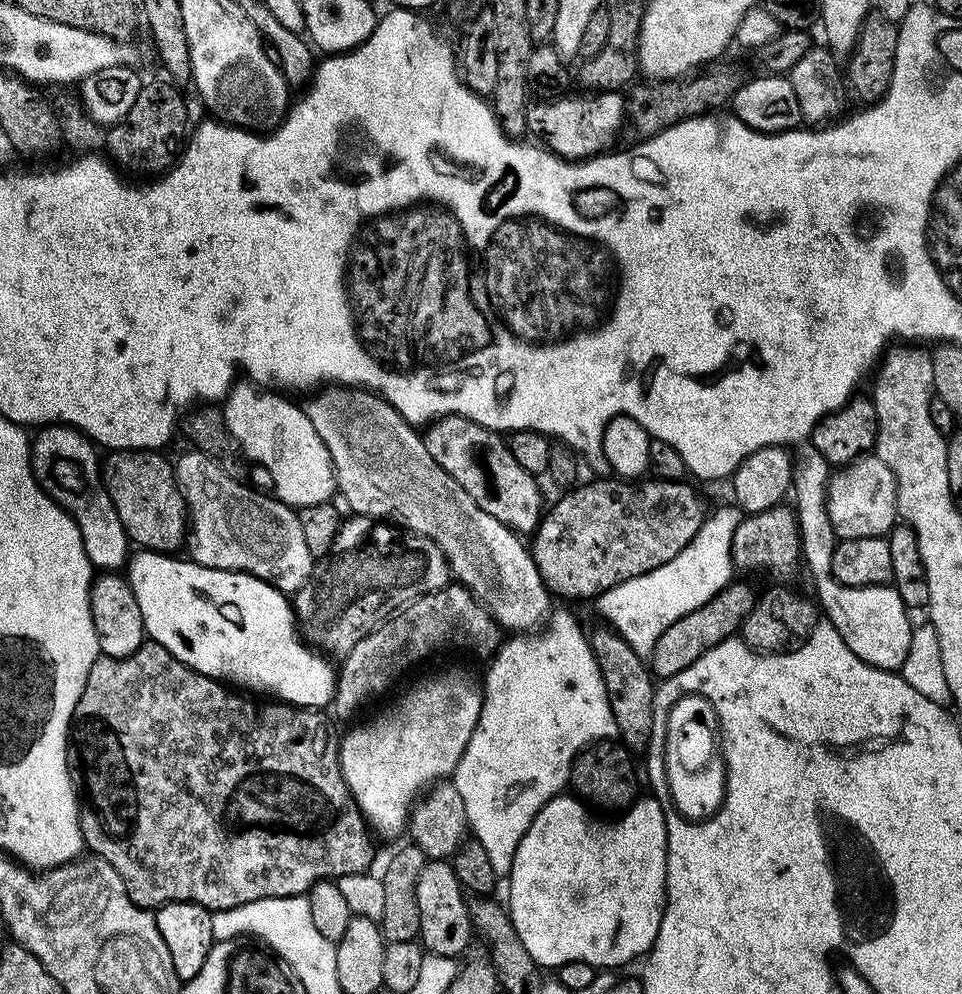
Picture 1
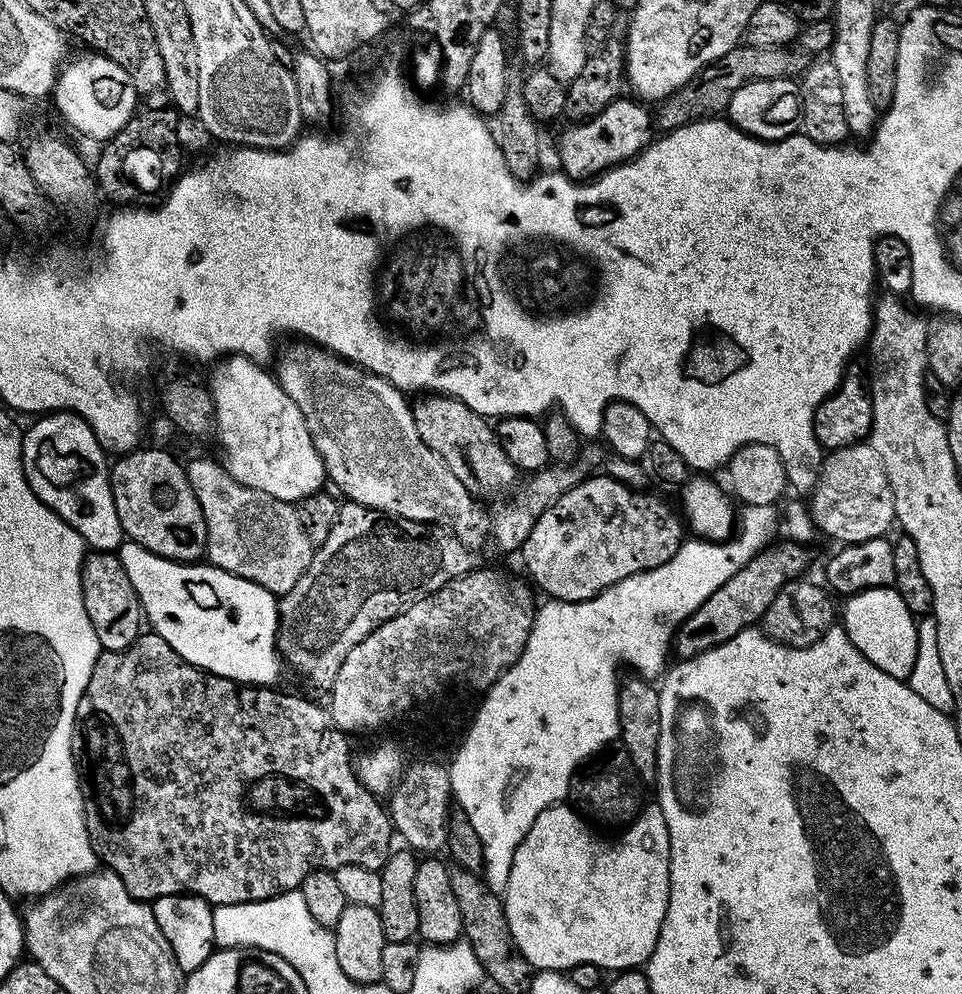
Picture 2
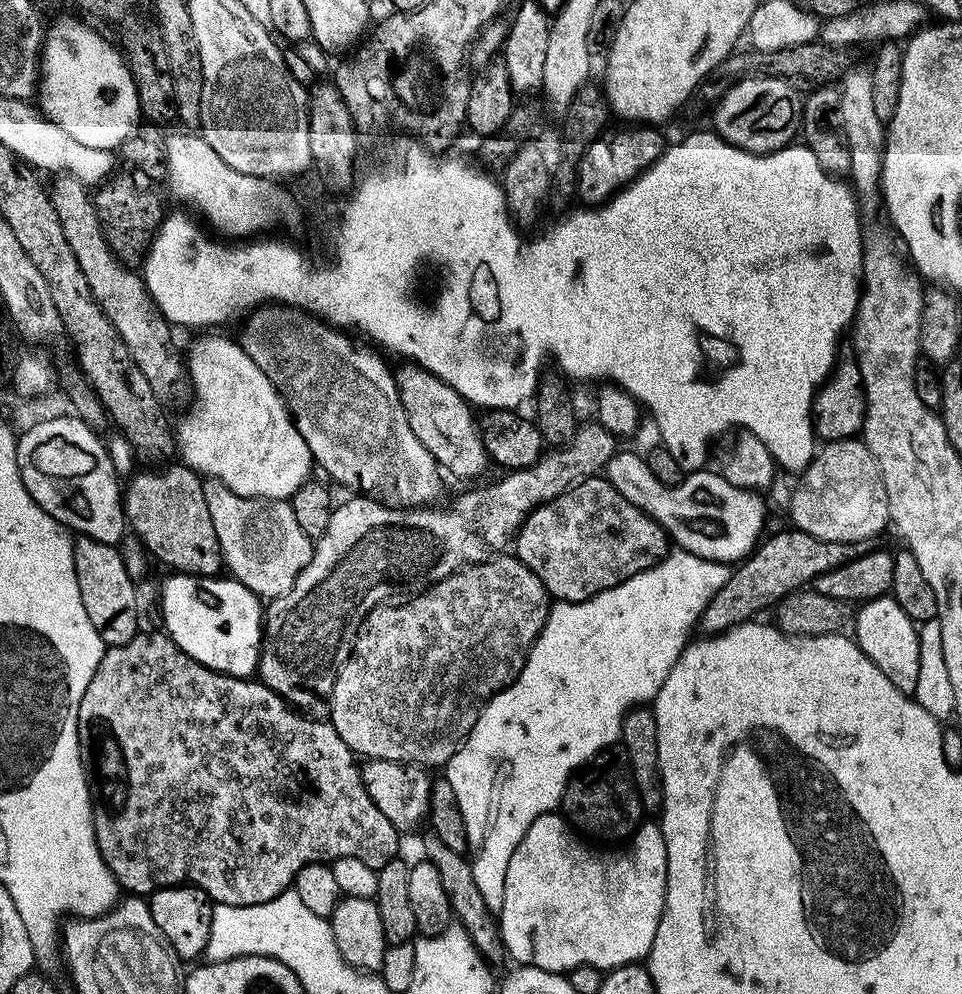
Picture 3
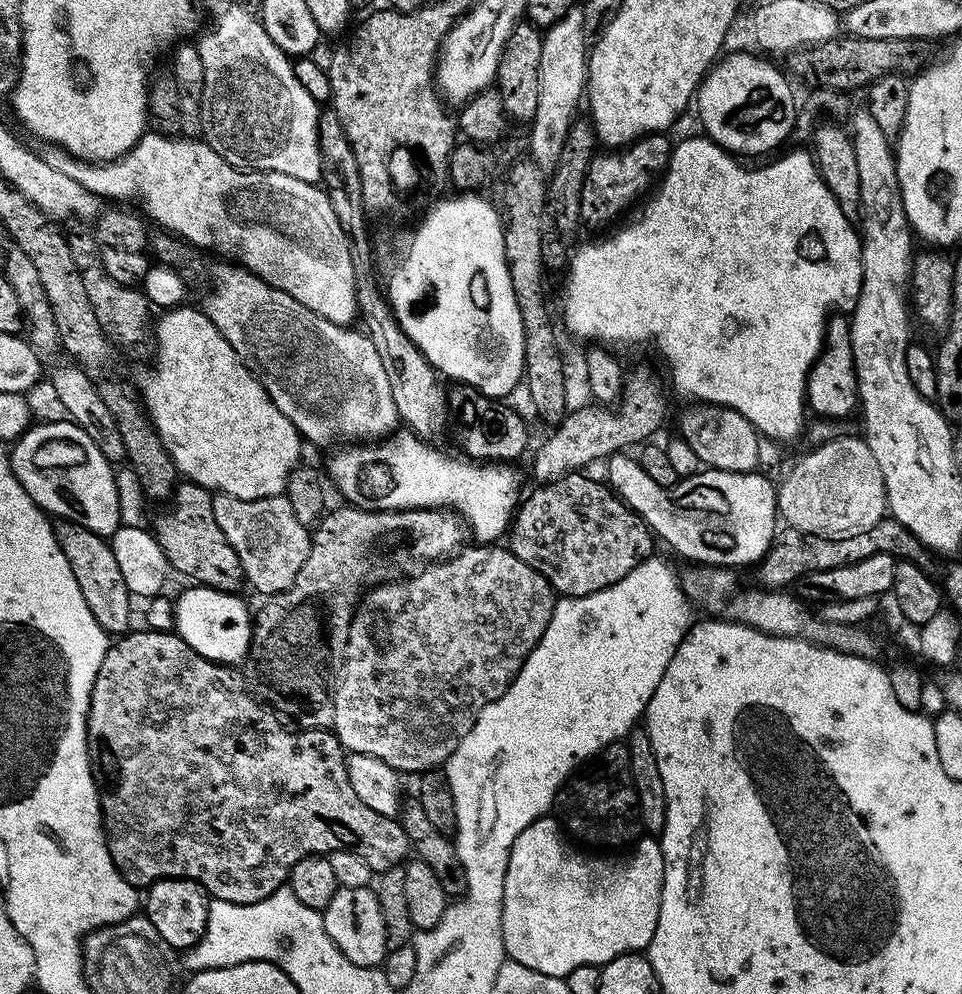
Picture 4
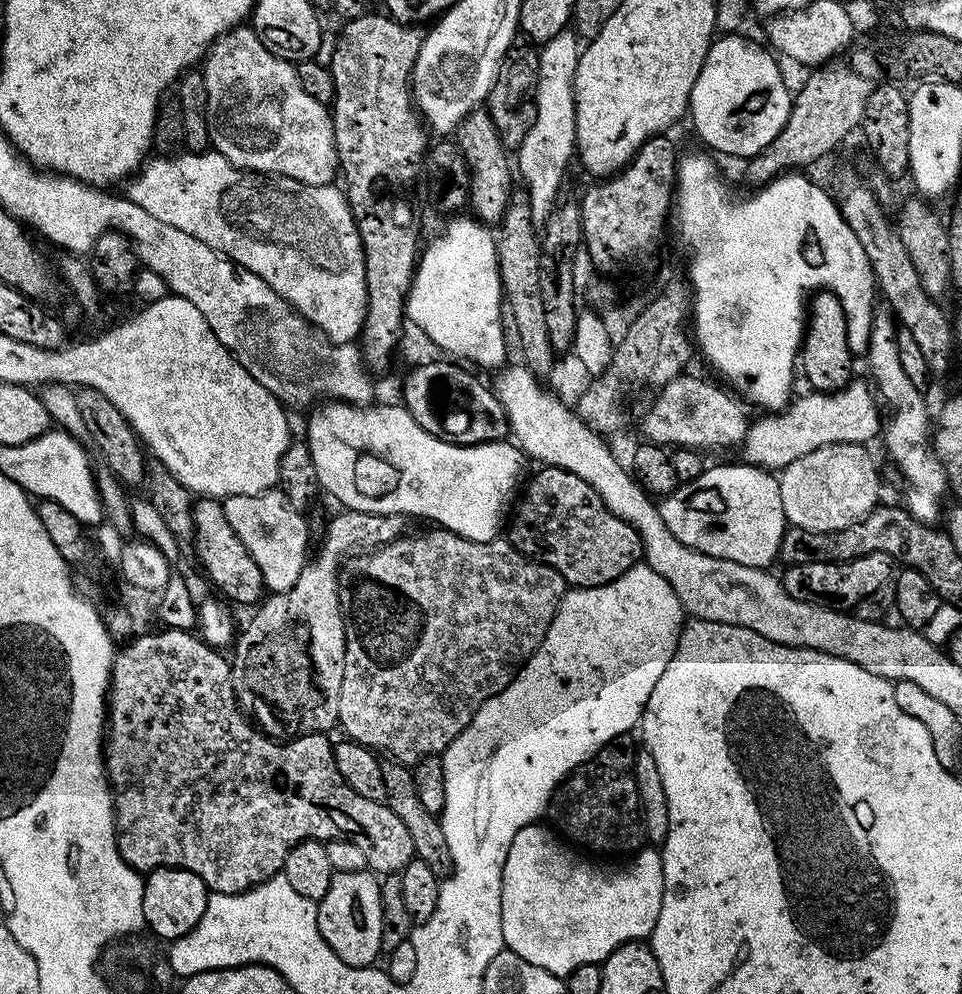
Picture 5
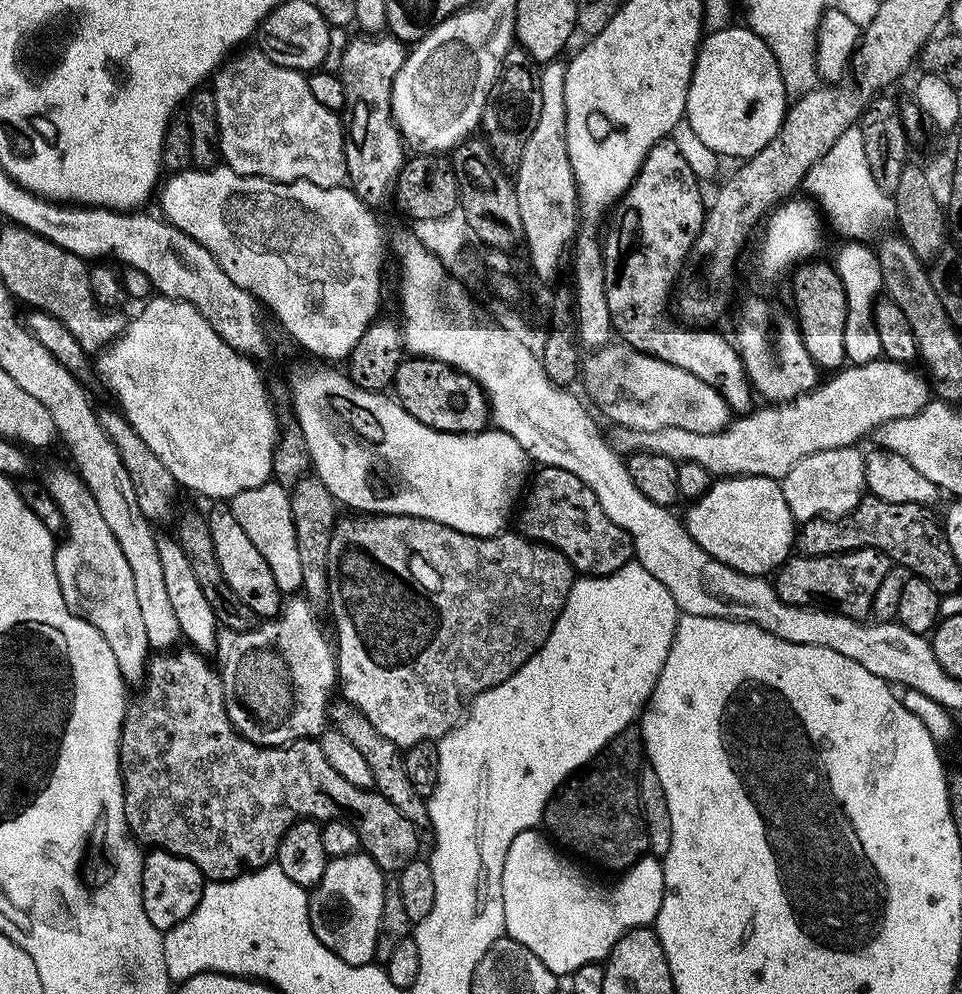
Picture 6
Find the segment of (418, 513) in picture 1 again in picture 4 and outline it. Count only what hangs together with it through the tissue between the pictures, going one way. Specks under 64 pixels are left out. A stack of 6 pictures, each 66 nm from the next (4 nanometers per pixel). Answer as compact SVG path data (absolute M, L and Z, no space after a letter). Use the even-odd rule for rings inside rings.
M235 262L220 263L224 264L216 264L208 272L208 297L205 298L204 304L202 303L202 311L208 315L210 322L214 322L214 326L218 326L222 338L226 338L226 342L230 342L234 354L238 354L240 361L256 375L257 382L263 386L266 394L270 394L274 406L278 406L278 410L282 410L282 414L286 414L288 421L296 427L296 431L300 433L307 443L308 440L312 444L332 444L336 439L352 440L348 442L376 440L379 436L385 435L384 437L387 437L389 434L397 431L401 418L398 410L395 408L394 397L390 390L390 381L386 376L385 367L382 366L381 359L378 358L377 351L370 339L367 338L366 333L352 326L341 326L330 322L326 318L322 318L322 314L314 314L314 310L302 306L302 302L298 302L298 298L294 298L290 294L270 286L261 276L255 276L254 273L242 264Z

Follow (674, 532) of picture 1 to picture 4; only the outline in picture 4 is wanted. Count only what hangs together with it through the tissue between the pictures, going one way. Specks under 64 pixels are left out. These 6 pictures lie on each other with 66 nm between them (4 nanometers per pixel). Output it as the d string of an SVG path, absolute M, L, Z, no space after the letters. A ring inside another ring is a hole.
M579 471L558 477L549 483L541 483L532 493L523 497L506 536L506 547L526 566L534 566L550 582L552 589L561 597L585 596L622 582L634 566L653 555L654 533L648 524L623 502L607 483L599 484L588 474Z

